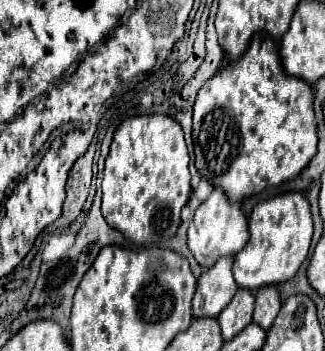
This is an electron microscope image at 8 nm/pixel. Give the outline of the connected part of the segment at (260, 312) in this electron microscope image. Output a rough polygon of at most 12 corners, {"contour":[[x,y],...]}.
{"contour":[[278,286],[256,290],[254,322],[268,330],[278,316]]}

